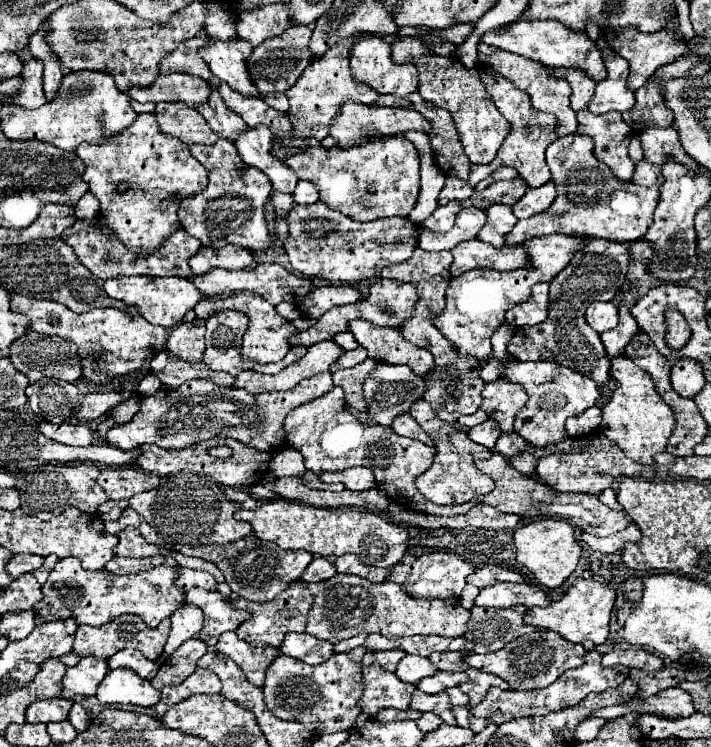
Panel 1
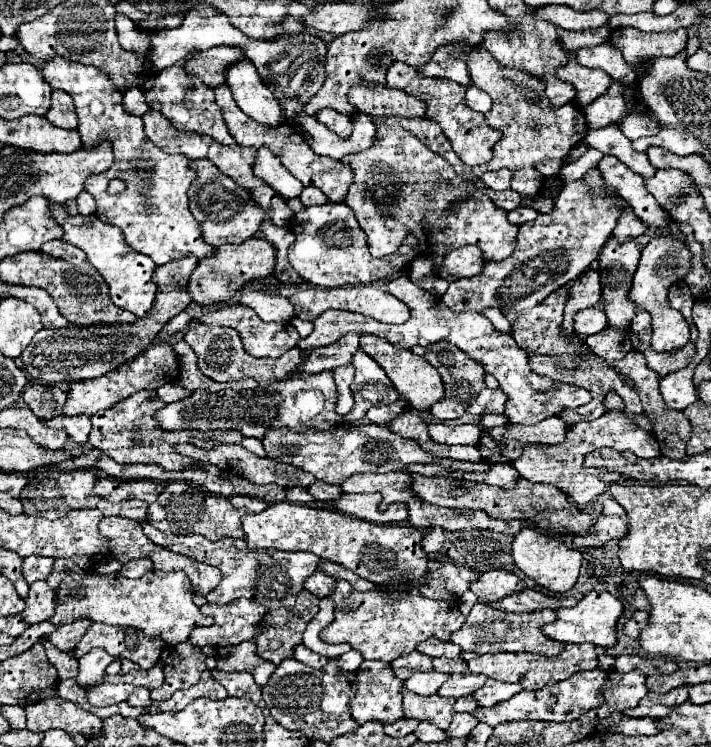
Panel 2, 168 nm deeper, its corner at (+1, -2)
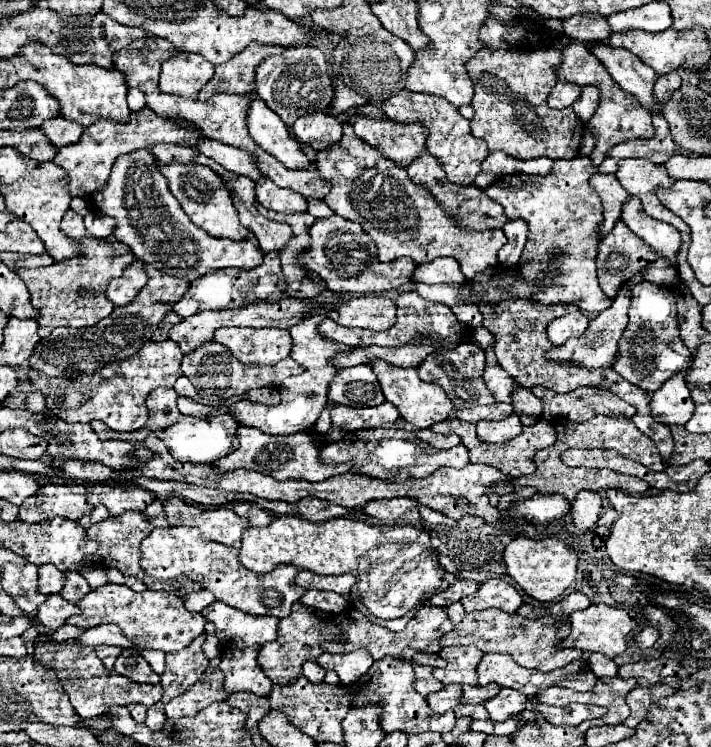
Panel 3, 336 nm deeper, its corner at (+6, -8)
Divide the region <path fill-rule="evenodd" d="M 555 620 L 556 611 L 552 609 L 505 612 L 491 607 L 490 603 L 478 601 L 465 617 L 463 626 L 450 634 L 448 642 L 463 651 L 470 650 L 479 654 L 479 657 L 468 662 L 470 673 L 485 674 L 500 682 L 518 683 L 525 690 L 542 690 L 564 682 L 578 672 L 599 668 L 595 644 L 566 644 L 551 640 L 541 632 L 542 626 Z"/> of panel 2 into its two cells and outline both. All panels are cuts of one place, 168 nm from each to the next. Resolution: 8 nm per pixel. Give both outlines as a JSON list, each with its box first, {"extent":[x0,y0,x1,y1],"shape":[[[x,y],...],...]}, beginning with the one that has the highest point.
[{"extent":[448,601,566,657],"shape":[[[478,601],[473,605],[465,623],[459,630],[452,632],[448,642],[452,642],[463,651],[470,650],[479,655],[485,653],[532,653],[547,657],[557,656],[563,652],[566,643],[551,640],[543,632],[542,626],[556,620],[556,611],[541,609],[532,612],[505,612],[491,607],[490,603]]]},{"extent":[468,643,599,690],"shape":[[[590,643],[566,644],[563,652],[553,657],[532,653],[485,653],[468,662],[470,673],[485,674],[488,678],[500,682],[518,683],[525,690],[542,690],[547,686],[564,682],[578,672],[591,671],[595,668],[599,668],[598,656],[595,644]]]}]

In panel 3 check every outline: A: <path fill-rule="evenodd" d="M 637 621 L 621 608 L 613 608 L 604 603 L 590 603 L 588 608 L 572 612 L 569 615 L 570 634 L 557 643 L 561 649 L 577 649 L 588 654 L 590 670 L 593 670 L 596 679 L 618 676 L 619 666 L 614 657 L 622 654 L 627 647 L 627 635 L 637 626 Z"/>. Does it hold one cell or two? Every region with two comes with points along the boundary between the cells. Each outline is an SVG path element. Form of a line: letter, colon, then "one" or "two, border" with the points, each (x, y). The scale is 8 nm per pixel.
A: two, border (588, 654), (590, 652), (603, 653), (612, 659)

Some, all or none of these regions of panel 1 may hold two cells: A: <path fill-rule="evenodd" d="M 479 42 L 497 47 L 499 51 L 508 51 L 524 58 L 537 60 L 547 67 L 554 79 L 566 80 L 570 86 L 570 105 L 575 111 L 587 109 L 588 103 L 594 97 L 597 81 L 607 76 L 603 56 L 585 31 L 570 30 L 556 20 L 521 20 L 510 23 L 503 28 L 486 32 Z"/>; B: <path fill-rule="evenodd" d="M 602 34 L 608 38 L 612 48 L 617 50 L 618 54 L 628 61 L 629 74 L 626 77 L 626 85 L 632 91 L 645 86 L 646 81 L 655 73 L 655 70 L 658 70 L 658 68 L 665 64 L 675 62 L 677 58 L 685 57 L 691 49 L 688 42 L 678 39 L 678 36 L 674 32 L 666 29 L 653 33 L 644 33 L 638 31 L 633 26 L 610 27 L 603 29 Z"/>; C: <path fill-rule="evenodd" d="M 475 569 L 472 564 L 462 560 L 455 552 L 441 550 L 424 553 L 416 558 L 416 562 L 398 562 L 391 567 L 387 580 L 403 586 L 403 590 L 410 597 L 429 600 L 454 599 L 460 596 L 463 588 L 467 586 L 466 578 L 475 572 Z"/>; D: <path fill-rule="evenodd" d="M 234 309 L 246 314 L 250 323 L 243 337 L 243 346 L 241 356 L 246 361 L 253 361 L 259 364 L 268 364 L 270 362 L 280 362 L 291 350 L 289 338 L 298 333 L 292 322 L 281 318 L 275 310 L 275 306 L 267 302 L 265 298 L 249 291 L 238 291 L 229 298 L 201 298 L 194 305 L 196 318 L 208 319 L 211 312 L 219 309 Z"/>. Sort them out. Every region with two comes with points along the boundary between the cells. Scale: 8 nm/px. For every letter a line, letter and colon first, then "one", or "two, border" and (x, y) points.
A: two, border (547, 67), (583, 69), (596, 81)
B: one
C: one
D: one

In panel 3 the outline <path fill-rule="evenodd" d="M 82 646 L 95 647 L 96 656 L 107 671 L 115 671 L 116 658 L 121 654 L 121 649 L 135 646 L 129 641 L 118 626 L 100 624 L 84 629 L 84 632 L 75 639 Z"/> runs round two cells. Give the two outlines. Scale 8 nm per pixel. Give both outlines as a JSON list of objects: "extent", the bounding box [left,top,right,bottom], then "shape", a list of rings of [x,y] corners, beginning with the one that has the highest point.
[{"extent":[75,624,135,649],"shape":[[[100,624],[92,628],[84,629],[84,632],[75,639],[82,646],[95,647],[99,645],[119,646],[120,649],[135,646],[129,641],[118,626],[112,624]]]},{"extent":[95,645,121,671],"shape":[[[99,645],[95,646],[95,652],[105,670],[115,671],[116,658],[121,654],[119,646]]]}]

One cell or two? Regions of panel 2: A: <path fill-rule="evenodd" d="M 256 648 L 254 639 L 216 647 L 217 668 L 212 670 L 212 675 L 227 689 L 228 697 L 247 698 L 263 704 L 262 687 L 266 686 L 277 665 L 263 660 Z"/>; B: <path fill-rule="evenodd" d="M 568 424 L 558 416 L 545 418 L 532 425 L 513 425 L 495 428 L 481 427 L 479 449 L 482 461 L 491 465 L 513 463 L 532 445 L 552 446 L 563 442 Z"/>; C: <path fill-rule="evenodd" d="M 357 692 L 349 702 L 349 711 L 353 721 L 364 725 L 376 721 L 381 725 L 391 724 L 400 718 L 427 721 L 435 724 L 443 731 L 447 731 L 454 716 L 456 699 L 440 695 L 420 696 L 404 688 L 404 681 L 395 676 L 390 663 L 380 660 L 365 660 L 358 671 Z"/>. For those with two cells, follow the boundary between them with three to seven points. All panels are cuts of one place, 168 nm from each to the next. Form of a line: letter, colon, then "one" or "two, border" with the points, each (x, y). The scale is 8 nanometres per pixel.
A: two, border (215, 669), (229, 672), (246, 671), (261, 687)
B: one
C: two, border (403, 687), (401, 691), (401, 708), (404, 716)

